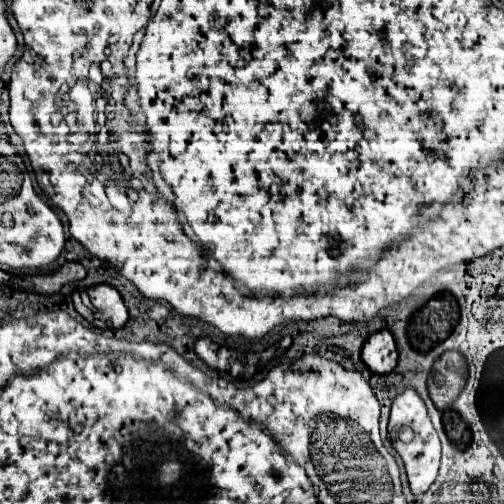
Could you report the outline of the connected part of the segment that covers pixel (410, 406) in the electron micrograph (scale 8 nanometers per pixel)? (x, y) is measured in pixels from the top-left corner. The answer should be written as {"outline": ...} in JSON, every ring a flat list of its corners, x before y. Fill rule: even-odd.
{"outline":[[406,388,402,394,398,394,394,398,390,422,388,422,388,436,392,440,394,450,404,460,412,494,424,494,438,474,440,438,438,438,438,434,430,422,430,416,428,416,428,410,426,410,422,398,416,394,414,388]]}

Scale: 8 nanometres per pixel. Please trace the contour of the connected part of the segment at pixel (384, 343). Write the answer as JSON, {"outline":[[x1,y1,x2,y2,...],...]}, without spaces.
{"outline":[[374,332,362,346,362,360,376,374,390,374,398,362,398,350,392,332]]}

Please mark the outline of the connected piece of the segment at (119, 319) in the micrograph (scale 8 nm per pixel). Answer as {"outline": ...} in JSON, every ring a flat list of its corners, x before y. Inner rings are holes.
{"outline":[[96,284,92,288,84,288,88,294,92,306,94,306,94,316,102,322,106,322,110,328,122,328,128,322,128,308,124,306,122,296,118,290,110,284]]}

